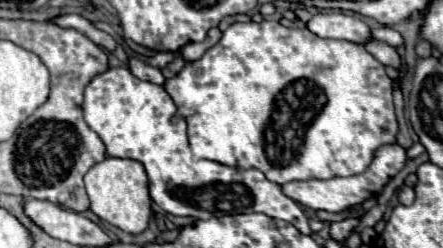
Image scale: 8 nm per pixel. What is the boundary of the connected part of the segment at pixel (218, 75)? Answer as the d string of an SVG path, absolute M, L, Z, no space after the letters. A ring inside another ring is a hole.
M263 20L259 24L257 22L231 24L213 48L209 48L199 60L187 62L185 68L175 78L169 78L165 82L163 88L169 92L169 96L177 104L175 120L187 122L187 138L189 138L189 146L195 156L205 158L205 160L215 160L215 162L221 162L227 166L257 168L267 176L267 180L277 182L277 184L285 184L291 180L309 180L309 178L327 180L327 178L335 178L335 176L361 174L371 164L375 150L383 144L393 144L397 130L399 130L397 118L395 118L395 106L393 106L393 82L385 74L385 66L379 60L375 60L365 50L365 46L345 42L345 40L329 40L329 38L325 40L325 38L315 36L307 28L301 28L301 30L285 28L275 20Z

